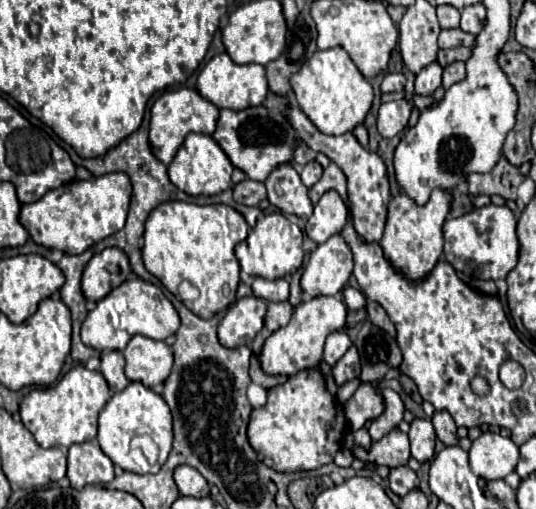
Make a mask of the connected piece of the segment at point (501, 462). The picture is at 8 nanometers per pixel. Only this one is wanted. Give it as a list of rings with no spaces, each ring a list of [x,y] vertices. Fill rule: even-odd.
[[[484,432],[480,438],[476,438],[468,454],[472,472],[484,480],[506,478],[516,470],[520,460],[518,446],[510,438],[492,432]]]

